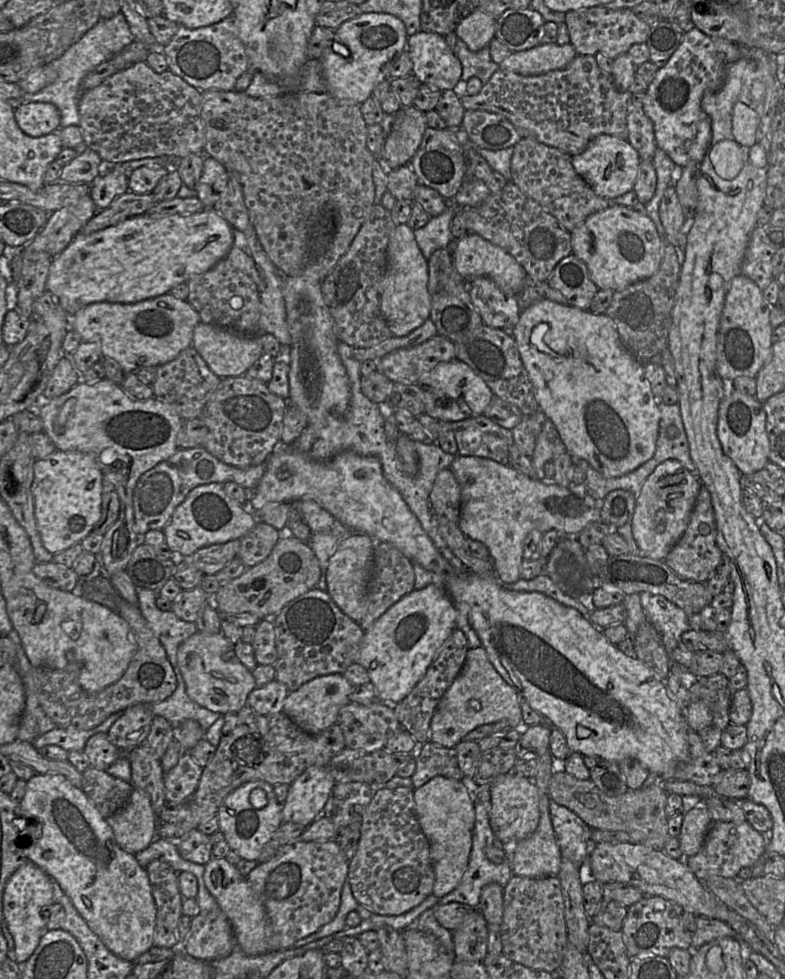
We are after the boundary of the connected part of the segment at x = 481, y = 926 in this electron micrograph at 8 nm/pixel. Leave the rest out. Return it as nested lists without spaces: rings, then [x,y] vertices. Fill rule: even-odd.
[[[478,909],[470,913],[452,932],[454,958],[466,962],[482,962],[487,952],[487,922]]]

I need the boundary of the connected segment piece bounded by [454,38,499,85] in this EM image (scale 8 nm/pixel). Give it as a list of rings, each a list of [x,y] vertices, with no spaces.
[[[457,38],[454,55],[462,65],[461,80],[465,83],[475,76],[485,85],[499,68],[499,65],[490,56],[489,46],[474,52],[461,39]]]

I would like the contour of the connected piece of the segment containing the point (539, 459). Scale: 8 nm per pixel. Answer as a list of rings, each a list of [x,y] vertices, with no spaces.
[[[547,419],[542,431],[536,437],[536,446],[531,456],[531,461],[538,480],[545,480],[544,465],[553,461],[558,455],[567,452],[559,433],[551,420]]]

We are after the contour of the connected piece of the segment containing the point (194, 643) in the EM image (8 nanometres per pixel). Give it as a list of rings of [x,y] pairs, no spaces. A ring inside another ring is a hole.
[[[197,631],[177,651],[177,664],[187,695],[200,706],[221,715],[236,712],[247,705],[248,695],[256,687],[251,671],[236,657],[234,645],[222,632],[206,634]]]

